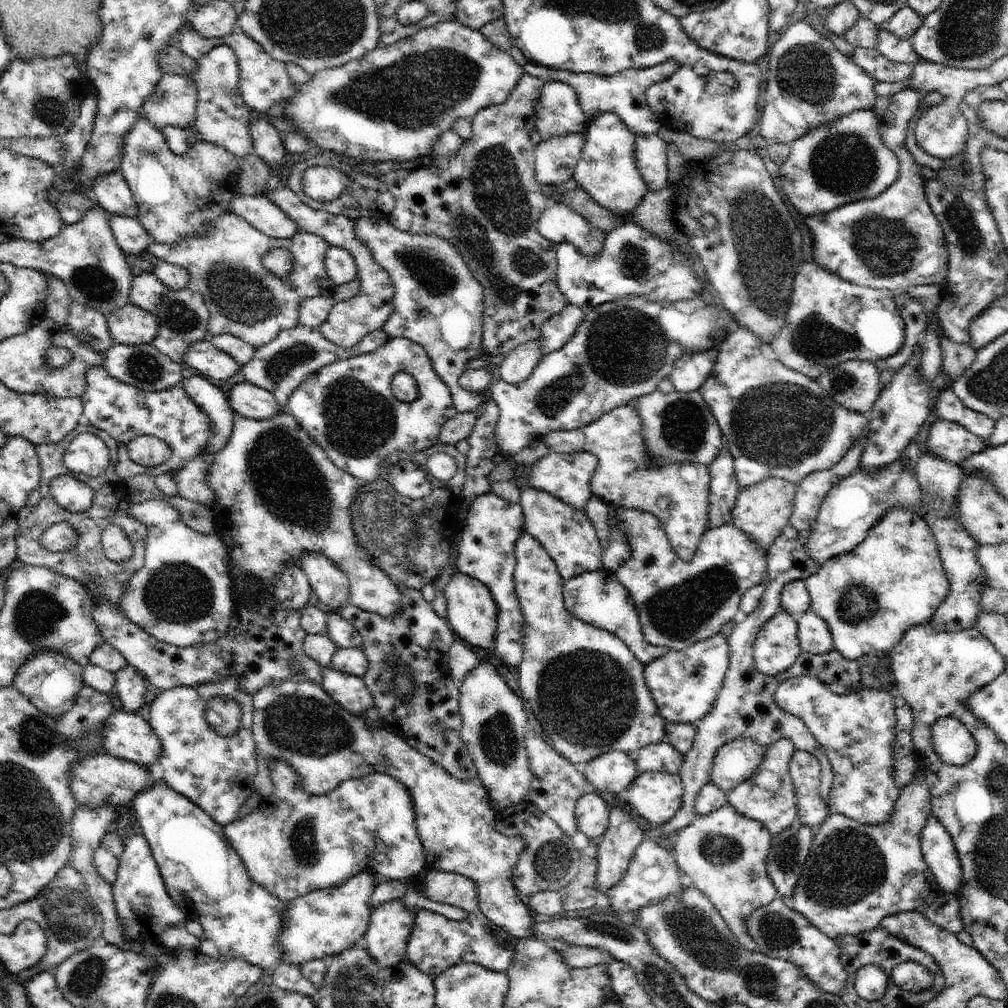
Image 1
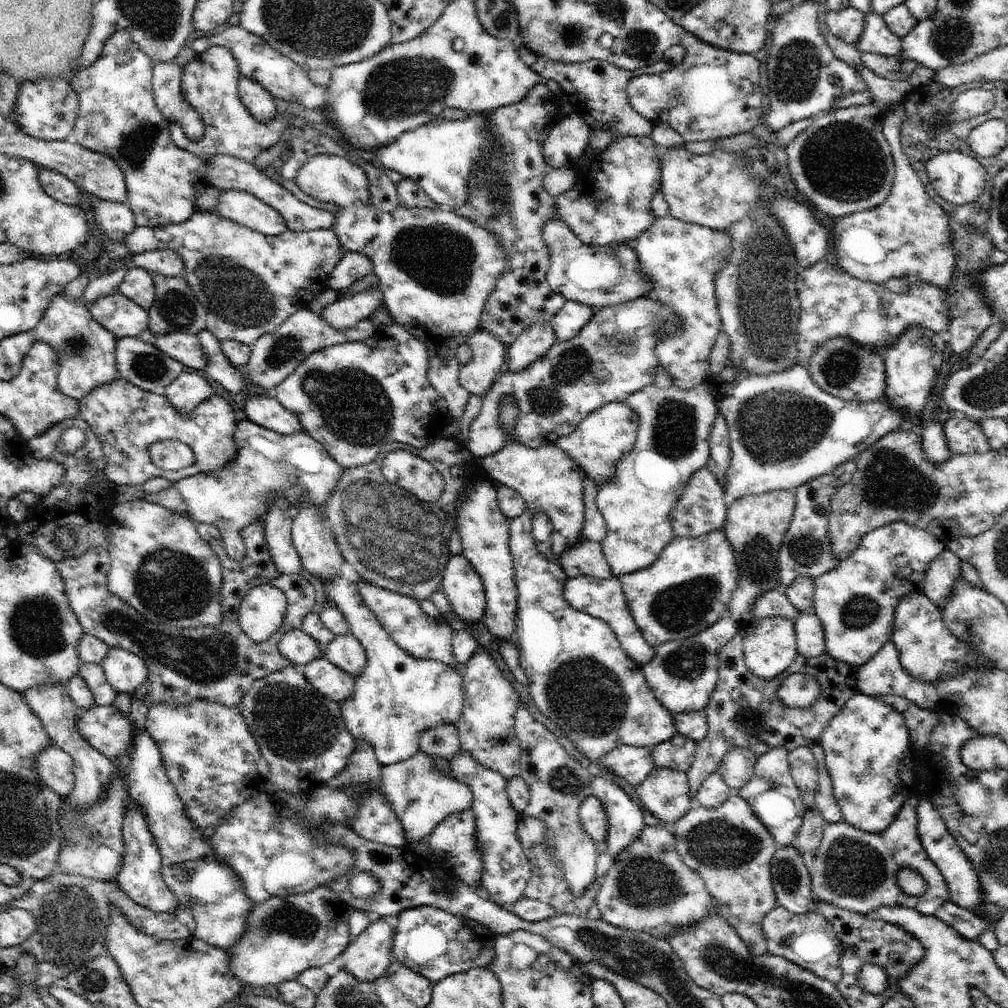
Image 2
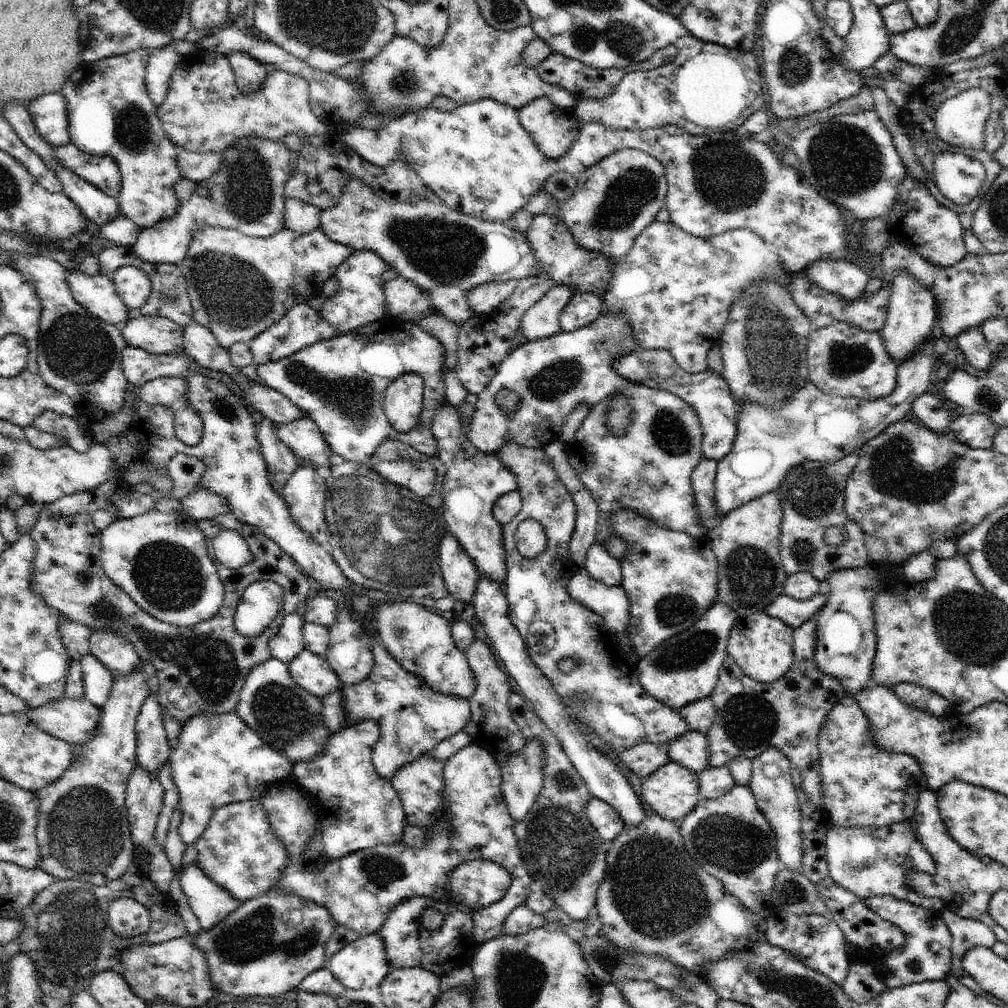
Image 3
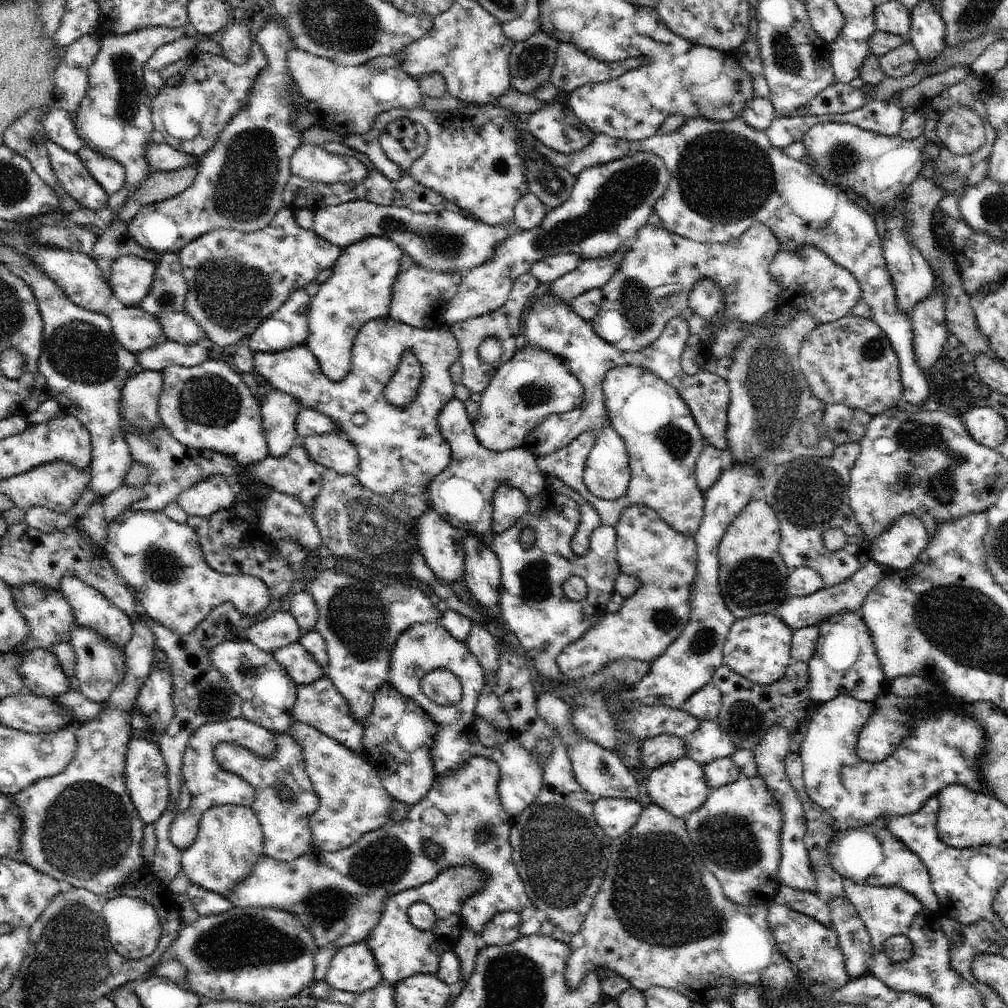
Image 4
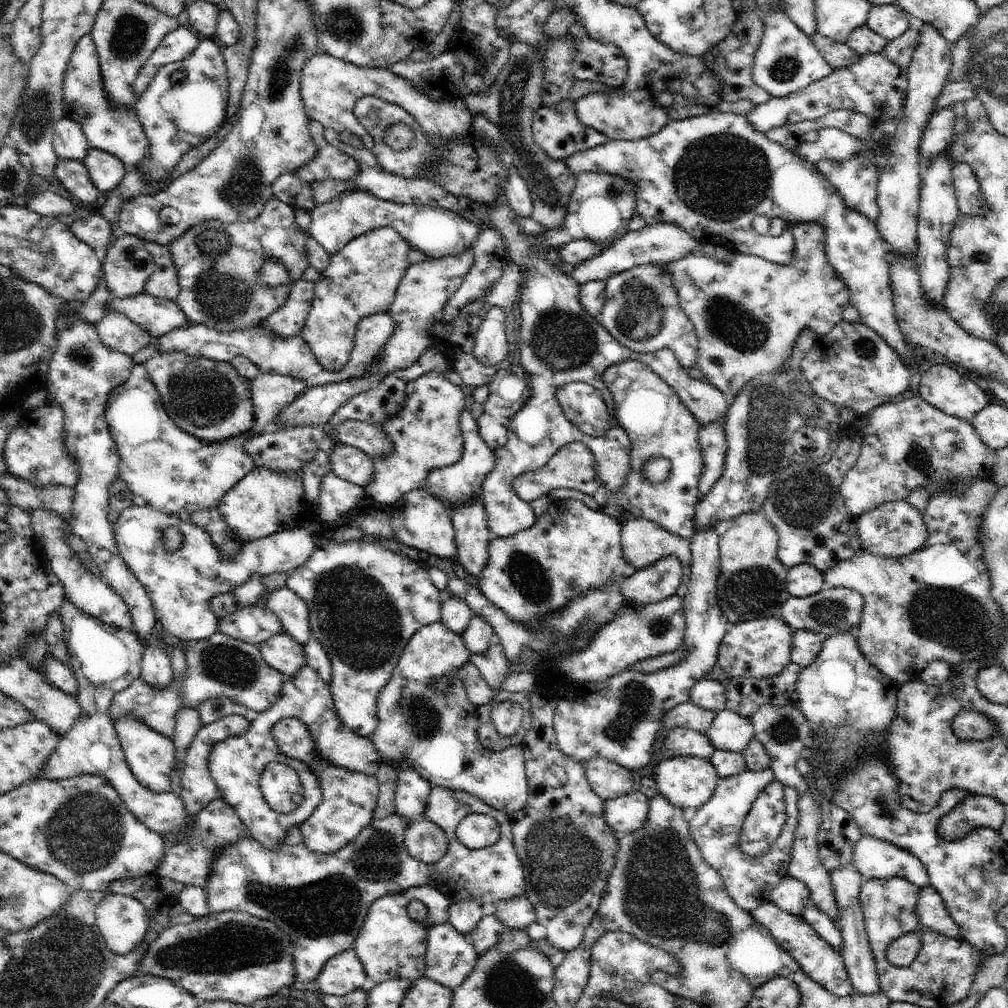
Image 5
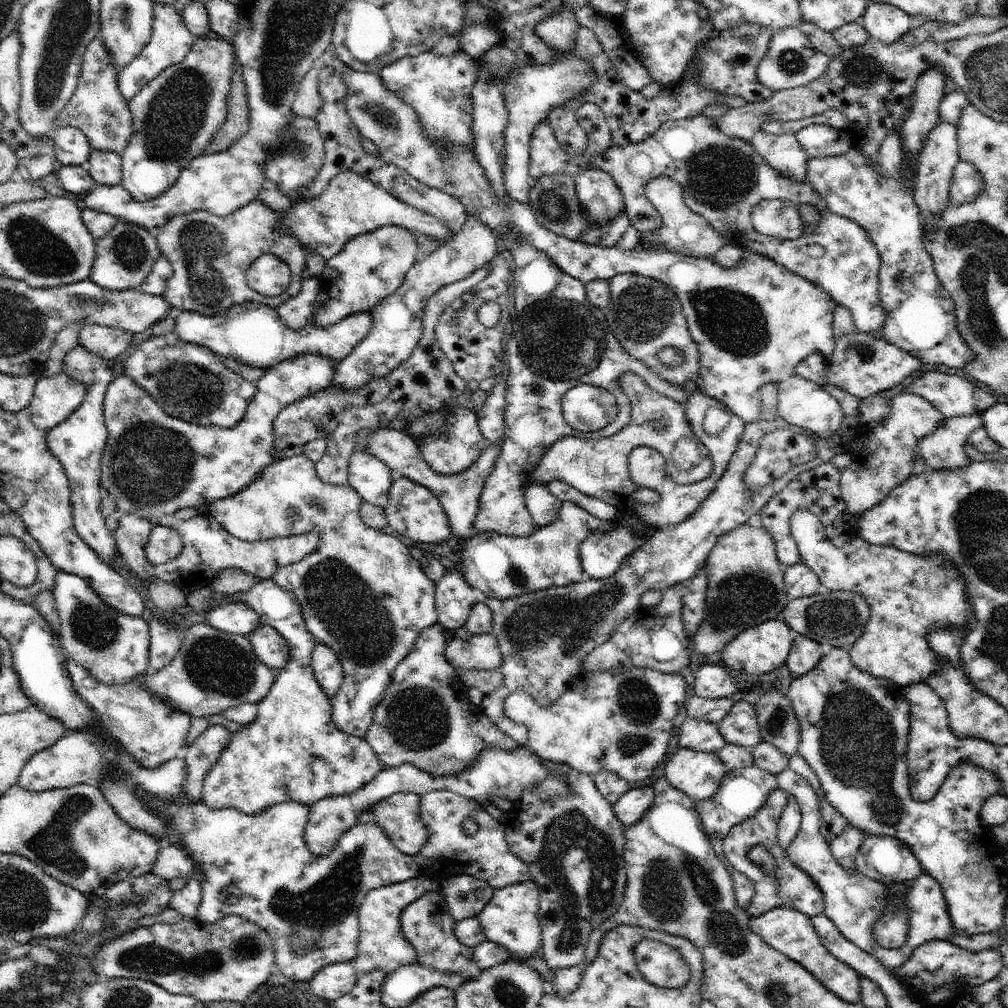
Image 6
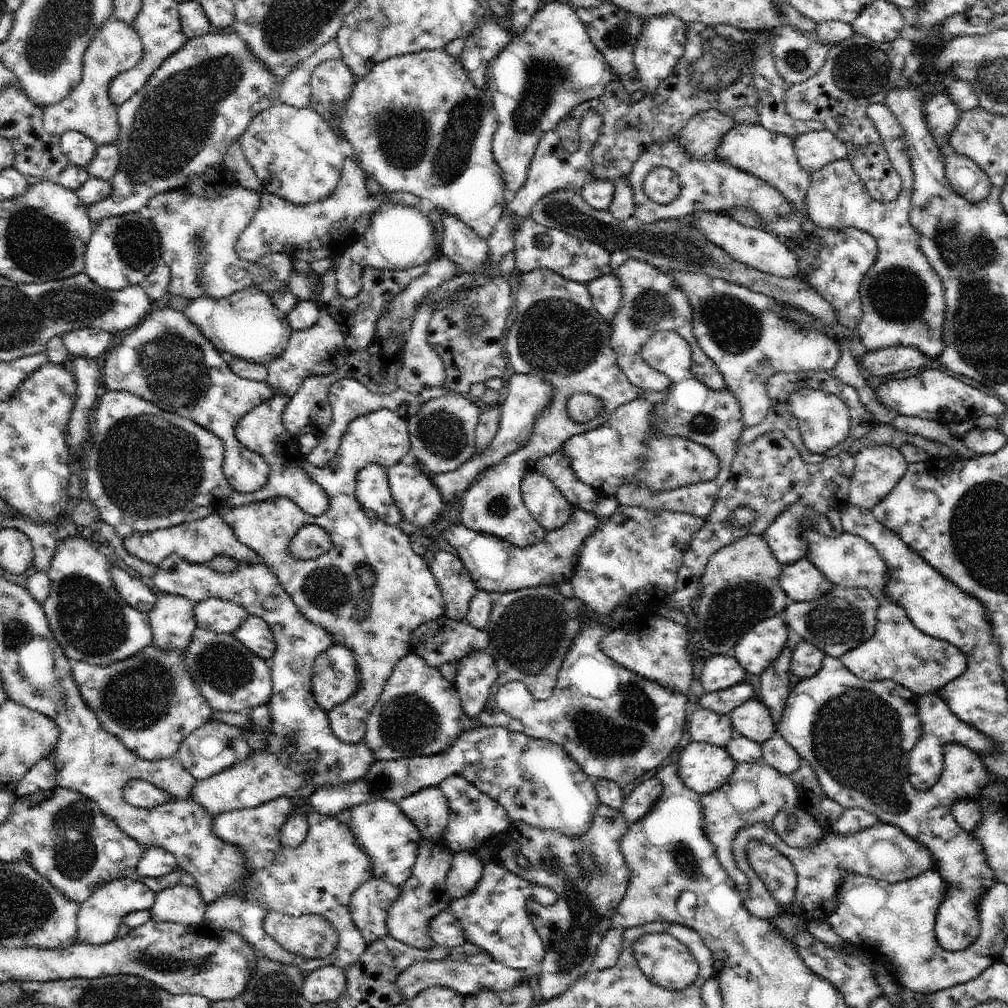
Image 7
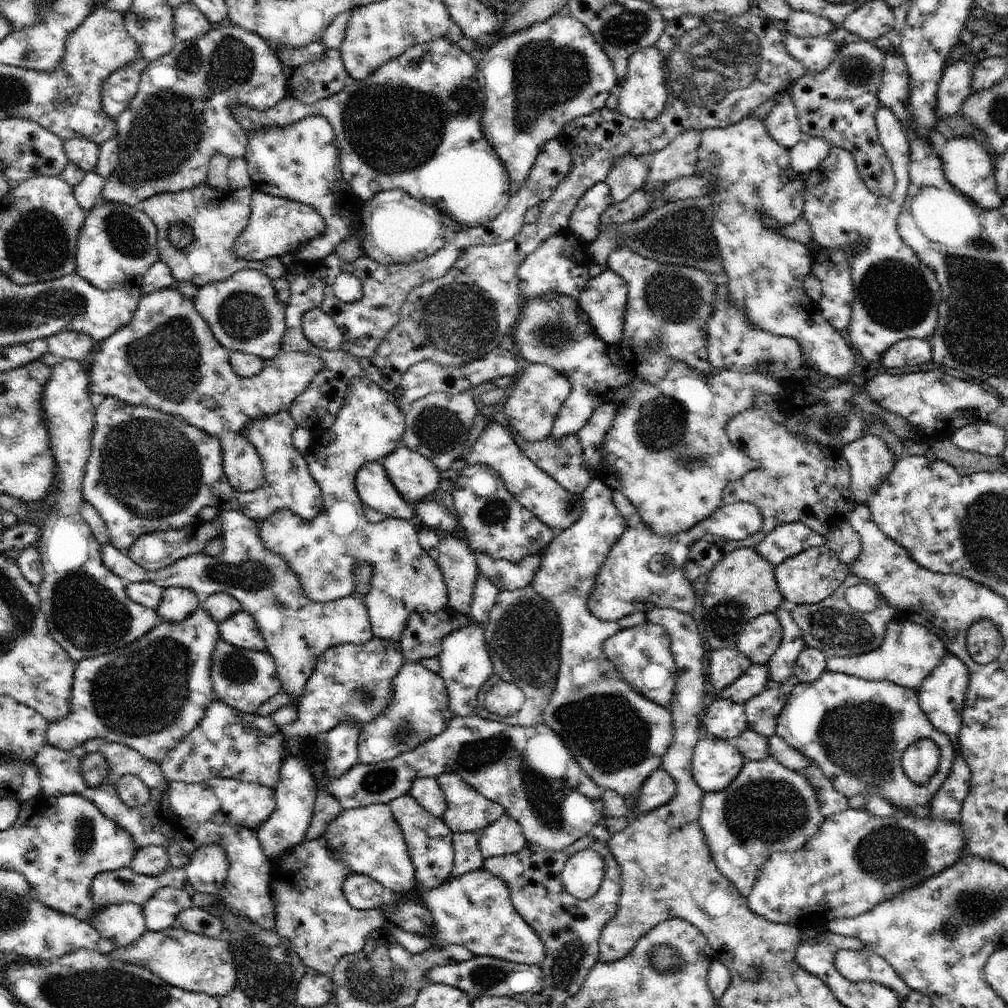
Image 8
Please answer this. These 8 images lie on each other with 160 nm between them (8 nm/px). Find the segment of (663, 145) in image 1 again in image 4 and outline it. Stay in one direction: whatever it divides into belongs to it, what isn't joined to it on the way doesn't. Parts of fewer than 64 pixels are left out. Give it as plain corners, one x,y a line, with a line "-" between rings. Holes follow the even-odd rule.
639,151
636,156
628,156
622,160
602,164
602,166
583,169
581,174
576,177
572,195
564,204
546,214
544,220
538,224
538,228
516,230
510,238
500,242
500,245
496,246
496,250
492,250
494,252
492,260
488,260
482,266
472,268
467,273
460,282
454,298
450,300
449,307
446,308
444,325
450,329
458,322
476,318
476,316
485,316
499,310
508,299
516,278
525,274
538,260
542,260
546,256
578,254
583,260
591,260
614,254
618,248
631,242
646,225
646,221
653,214
656,200
662,197
669,181
670,174
664,162
651,151

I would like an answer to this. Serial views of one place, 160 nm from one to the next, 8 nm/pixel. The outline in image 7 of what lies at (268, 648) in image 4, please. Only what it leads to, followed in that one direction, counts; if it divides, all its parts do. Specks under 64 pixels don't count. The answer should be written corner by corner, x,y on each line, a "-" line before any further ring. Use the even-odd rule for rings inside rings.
209,598
195,604
194,616
198,627
232,635
245,623
250,614
239,604

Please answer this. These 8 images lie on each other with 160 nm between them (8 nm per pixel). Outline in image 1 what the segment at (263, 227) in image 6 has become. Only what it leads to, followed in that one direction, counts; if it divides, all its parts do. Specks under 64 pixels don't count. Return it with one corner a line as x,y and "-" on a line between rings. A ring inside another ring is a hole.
226,213
214,223
215,226
203,237
193,235
172,245
161,245
153,240
147,248
148,254
158,261
172,263
188,269
188,288
197,291
203,297
209,310
209,330
214,335
231,334
244,340
255,349
268,344
283,330
291,329
299,324
299,302
306,297
332,297
335,284
327,276
325,256
329,250
323,238
312,233
296,233
292,238
275,239
256,230
245,218
236,213
-
275,248
286,249
293,256
293,270
286,279
281,279
263,267
262,257

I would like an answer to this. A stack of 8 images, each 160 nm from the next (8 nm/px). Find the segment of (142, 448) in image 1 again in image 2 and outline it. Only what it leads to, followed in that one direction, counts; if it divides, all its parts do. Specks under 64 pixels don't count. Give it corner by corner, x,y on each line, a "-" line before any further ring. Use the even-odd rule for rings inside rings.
174,439
152,443
147,449
152,464
165,471
179,471
195,463
192,449

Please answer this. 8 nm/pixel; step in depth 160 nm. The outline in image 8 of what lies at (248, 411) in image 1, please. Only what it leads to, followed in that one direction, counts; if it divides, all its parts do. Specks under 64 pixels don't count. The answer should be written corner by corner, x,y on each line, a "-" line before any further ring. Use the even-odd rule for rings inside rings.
380,461
368,462
358,470
355,489
364,507
370,506
395,519
417,520
415,506
398,494

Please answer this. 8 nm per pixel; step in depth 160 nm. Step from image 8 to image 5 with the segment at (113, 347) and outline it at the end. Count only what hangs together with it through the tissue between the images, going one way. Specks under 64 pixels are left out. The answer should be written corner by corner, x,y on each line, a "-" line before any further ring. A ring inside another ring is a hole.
158,353
143,365
160,393
163,409
180,429
207,443
223,443
253,430
251,381
240,376
230,363
192,359
184,353

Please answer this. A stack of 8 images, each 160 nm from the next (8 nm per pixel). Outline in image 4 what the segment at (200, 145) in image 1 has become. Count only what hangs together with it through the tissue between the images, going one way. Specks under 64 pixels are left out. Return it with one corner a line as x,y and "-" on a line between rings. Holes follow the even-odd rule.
148,26
143,30
128,32
128,34
114,34
107,29
102,30
104,38
99,41
99,52
90,66
90,86
86,96
74,119
76,132
89,148
98,154
120,162
126,170
126,185
108,198
107,206
111,210
120,210
130,194
150,176
146,162
146,146
150,142
158,141
152,123
150,98
146,94
143,84
143,67
160,46
184,38
190,33
188,26
168,28
168,26

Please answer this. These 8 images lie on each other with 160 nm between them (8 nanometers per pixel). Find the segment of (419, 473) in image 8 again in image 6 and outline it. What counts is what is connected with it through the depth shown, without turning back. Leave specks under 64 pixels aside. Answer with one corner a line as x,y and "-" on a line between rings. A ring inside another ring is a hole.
401,477
392,482
385,513
390,528
414,543
426,543
428,547
443,549
452,537
449,518
440,501
425,486
409,478

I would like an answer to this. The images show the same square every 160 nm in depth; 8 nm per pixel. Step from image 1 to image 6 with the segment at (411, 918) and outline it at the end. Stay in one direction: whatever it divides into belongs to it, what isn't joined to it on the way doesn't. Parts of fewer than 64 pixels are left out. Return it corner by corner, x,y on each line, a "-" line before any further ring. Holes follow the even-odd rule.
354,962
334,963
317,972
305,987
318,998
334,1002
354,988
358,975

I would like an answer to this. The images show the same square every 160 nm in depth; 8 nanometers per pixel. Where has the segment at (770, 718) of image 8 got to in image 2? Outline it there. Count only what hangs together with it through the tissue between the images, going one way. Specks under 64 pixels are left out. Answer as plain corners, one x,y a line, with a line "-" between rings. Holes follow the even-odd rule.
676,735
651,749
656,767
666,767
687,773
694,762
697,743
685,736

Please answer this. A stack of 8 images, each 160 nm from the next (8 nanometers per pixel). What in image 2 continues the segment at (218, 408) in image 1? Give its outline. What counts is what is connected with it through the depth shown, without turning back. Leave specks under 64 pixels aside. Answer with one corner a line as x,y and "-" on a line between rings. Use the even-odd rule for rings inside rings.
180,373
180,376
161,391
176,412
190,414
201,402
219,393
219,388
210,385
200,374

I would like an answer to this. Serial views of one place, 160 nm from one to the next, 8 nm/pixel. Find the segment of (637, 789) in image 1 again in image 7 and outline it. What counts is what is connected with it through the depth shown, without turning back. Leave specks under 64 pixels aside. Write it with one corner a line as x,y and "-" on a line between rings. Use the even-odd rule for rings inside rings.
692,741
676,757
680,780
700,796
720,788
736,768
722,747

